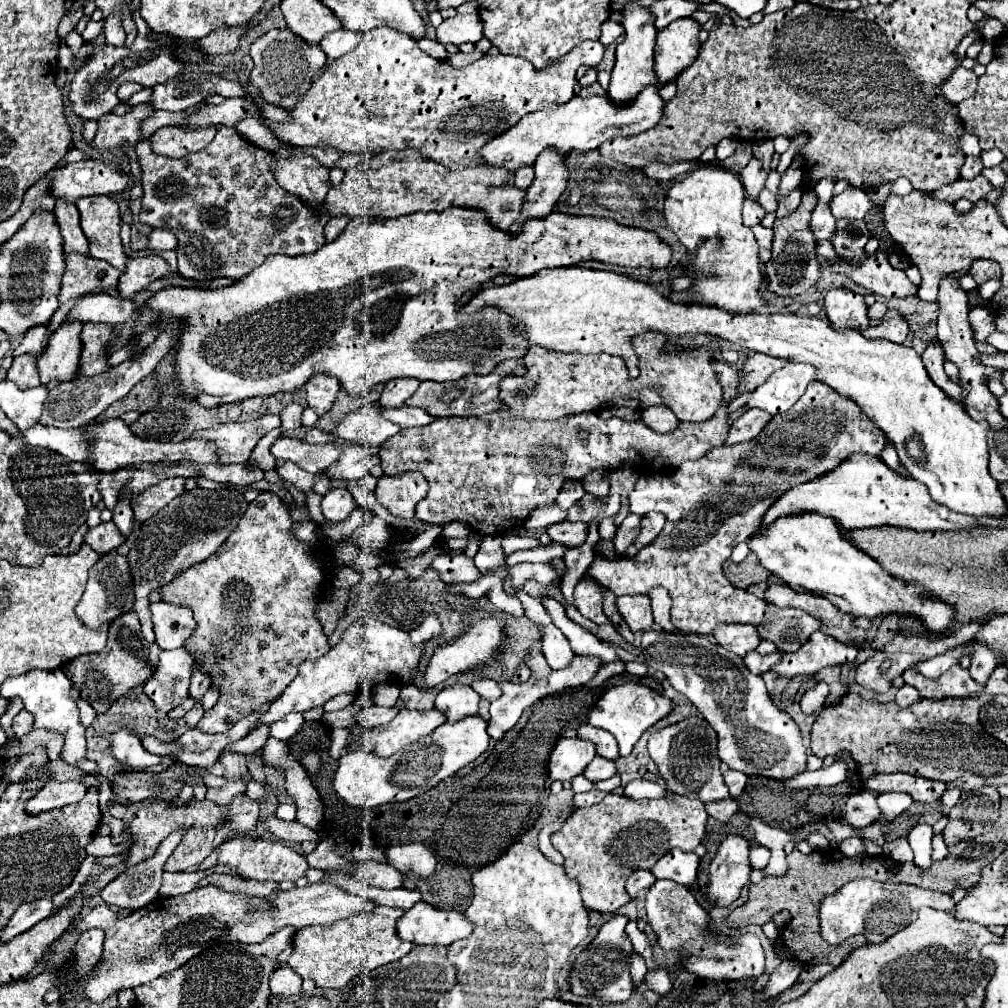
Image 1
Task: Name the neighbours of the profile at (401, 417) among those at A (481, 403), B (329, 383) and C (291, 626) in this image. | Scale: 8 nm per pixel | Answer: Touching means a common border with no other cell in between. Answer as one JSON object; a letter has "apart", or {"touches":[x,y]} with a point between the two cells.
{"A":{"touches":[422,409]},"B":"apart","C":"apart"}

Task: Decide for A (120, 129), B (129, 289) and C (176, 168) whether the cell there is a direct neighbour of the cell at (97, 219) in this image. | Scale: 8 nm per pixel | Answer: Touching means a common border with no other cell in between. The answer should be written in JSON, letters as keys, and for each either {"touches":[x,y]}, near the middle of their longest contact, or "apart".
{"A":"apart","B":{"touches":[125,266]},"C":"apart"}

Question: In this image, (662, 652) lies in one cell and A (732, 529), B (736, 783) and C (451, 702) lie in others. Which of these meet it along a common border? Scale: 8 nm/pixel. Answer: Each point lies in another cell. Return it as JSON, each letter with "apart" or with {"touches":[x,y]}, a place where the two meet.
{"A":{"touches":[694,633]},"B":{"touches":[739,771]},"C":"apart"}

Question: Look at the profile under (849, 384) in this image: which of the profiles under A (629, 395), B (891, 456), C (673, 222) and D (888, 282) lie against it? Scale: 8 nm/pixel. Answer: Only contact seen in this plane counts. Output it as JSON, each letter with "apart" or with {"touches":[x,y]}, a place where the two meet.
{"A":{"touches":[607,353]},"B":{"touches":[896,453]},"C":{"touches":[723,309]},"D":"apart"}

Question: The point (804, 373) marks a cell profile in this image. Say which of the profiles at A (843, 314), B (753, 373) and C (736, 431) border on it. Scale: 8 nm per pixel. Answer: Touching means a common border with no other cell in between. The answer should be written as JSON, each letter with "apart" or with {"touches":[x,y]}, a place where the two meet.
{"A":"apart","B":{"touches":[771,375]},"C":{"touches":[762,409]}}

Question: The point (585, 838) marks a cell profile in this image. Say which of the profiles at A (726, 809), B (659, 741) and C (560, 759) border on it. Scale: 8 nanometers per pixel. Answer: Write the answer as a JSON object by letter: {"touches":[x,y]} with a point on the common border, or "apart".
{"A":{"touches":[706,809]},"B":{"touches":[686,796]},"C":"apart"}

